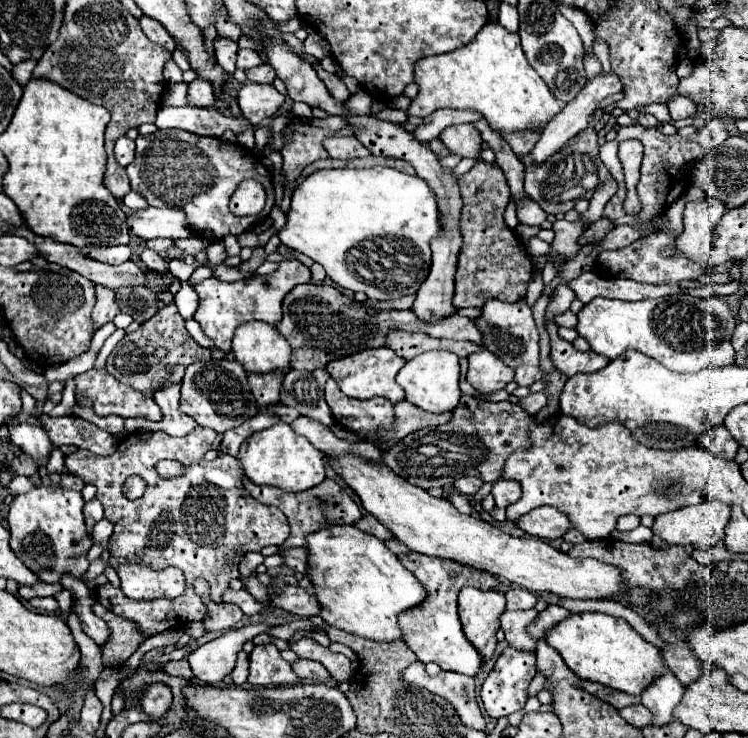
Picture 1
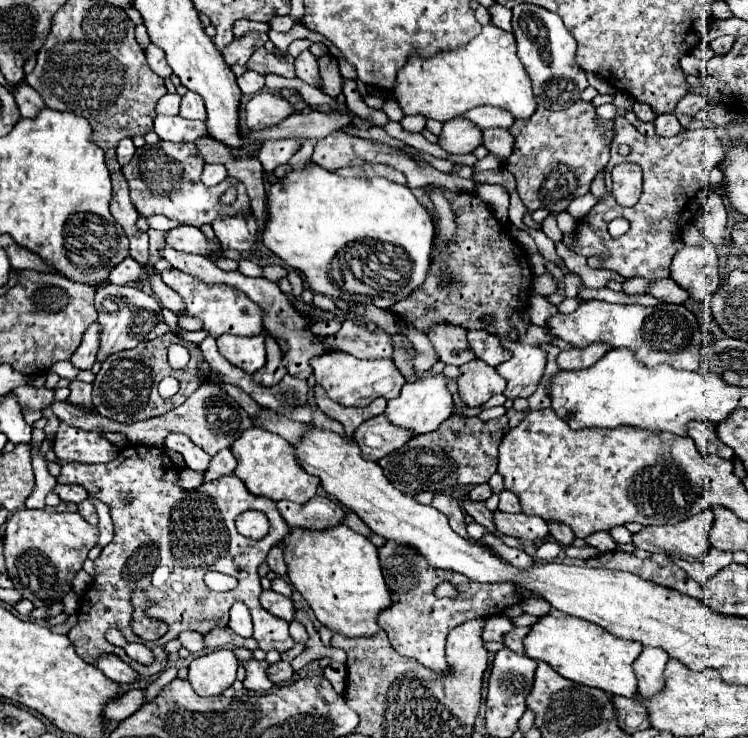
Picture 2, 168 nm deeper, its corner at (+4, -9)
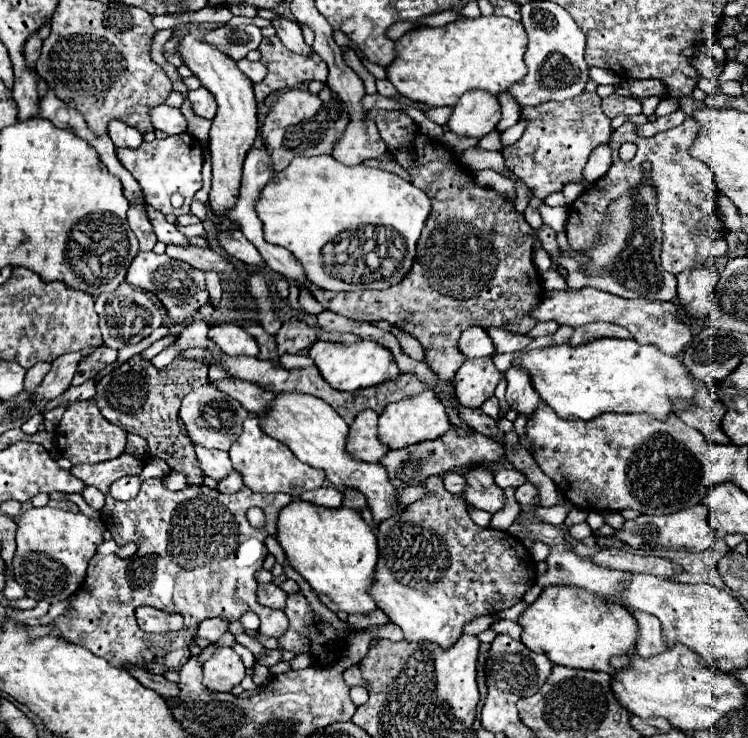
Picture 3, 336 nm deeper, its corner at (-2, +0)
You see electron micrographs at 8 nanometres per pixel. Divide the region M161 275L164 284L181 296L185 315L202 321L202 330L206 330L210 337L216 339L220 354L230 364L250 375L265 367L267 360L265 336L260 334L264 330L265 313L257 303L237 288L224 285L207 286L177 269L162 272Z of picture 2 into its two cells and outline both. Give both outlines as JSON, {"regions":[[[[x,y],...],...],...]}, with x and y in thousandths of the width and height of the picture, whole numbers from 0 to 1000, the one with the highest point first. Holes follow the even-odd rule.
{"regions":[[[[237,364],[217,369],[215,373],[219,385],[223,385],[226,390],[242,401],[247,427],[269,434],[270,447],[275,447],[281,457],[291,459],[291,457],[302,453],[340,455],[346,454],[353,447],[353,421],[317,390],[299,386],[277,388],[267,379]]],[[[302,453],[289,459],[294,480],[311,493],[334,508],[354,497],[357,477],[354,455],[322,455]]]]}

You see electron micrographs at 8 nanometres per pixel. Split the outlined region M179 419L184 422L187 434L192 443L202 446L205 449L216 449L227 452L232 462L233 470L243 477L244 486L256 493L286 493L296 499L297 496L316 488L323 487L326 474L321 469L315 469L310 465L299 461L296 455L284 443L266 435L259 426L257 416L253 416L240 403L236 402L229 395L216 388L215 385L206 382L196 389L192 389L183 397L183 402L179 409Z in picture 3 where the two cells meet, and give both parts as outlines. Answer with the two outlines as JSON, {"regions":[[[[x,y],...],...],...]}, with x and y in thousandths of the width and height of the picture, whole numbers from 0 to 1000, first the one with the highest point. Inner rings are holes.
{"regions":[[[[275,518],[262,527],[257,527],[245,538],[239,554],[239,568],[246,572],[250,588],[257,600],[274,608],[289,608],[305,612],[310,599],[321,591],[326,570],[337,561],[321,550],[306,535]]],[[[336,562],[326,570],[321,591],[310,599],[303,614],[311,637],[324,644],[326,659],[342,668],[382,668],[396,676],[404,668],[432,660],[436,649],[433,638],[404,627],[384,603],[356,589],[346,577],[344,564]]]]}

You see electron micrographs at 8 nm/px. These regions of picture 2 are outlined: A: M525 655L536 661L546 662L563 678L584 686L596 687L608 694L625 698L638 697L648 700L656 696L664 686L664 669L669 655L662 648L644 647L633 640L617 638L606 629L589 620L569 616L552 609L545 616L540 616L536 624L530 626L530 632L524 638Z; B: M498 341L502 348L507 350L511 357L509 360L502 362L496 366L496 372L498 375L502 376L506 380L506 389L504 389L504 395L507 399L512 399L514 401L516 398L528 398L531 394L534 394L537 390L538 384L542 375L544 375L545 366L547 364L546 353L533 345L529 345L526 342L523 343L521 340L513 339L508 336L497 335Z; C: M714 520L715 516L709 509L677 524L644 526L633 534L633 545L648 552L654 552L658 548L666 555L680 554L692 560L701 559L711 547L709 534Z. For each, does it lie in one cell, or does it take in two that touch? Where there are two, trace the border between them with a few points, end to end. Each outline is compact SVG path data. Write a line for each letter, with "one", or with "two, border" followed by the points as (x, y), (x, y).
A: two, border (645, 647), (633, 662), (633, 669), (637, 678), (638, 696)
B: one
C: one

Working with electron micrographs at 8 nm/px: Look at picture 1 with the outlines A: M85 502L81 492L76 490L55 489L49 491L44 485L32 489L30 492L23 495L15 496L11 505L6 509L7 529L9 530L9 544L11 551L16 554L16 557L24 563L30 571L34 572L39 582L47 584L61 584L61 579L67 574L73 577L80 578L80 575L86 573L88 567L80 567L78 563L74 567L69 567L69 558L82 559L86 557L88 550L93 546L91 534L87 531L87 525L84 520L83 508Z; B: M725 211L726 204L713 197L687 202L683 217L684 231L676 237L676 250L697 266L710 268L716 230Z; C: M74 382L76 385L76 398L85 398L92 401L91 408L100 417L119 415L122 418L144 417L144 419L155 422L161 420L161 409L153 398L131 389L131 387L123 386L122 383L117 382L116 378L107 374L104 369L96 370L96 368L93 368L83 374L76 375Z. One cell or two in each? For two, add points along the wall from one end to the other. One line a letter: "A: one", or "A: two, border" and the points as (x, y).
A: one
B: one
C: one

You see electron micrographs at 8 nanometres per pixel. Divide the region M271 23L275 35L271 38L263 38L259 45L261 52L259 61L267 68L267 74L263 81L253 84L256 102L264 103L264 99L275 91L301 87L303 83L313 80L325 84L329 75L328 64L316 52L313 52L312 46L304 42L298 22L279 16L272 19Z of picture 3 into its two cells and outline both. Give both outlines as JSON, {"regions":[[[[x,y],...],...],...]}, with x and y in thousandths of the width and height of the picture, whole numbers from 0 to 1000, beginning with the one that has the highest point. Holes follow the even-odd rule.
{"regions":[[[[373,22],[364,26],[362,31],[368,47],[386,69],[400,75],[414,75],[418,70],[417,62],[406,57],[402,37],[396,27]]],[[[370,47],[362,51],[352,51],[346,61],[346,69],[349,70],[346,83],[357,92],[357,100],[352,110],[338,114],[344,140],[353,140],[353,134],[368,123],[374,123],[374,121],[381,123],[388,119],[402,118],[405,112],[418,108],[434,114],[440,102],[439,87],[422,70],[417,70],[414,75],[392,72],[380,64]]]]}

